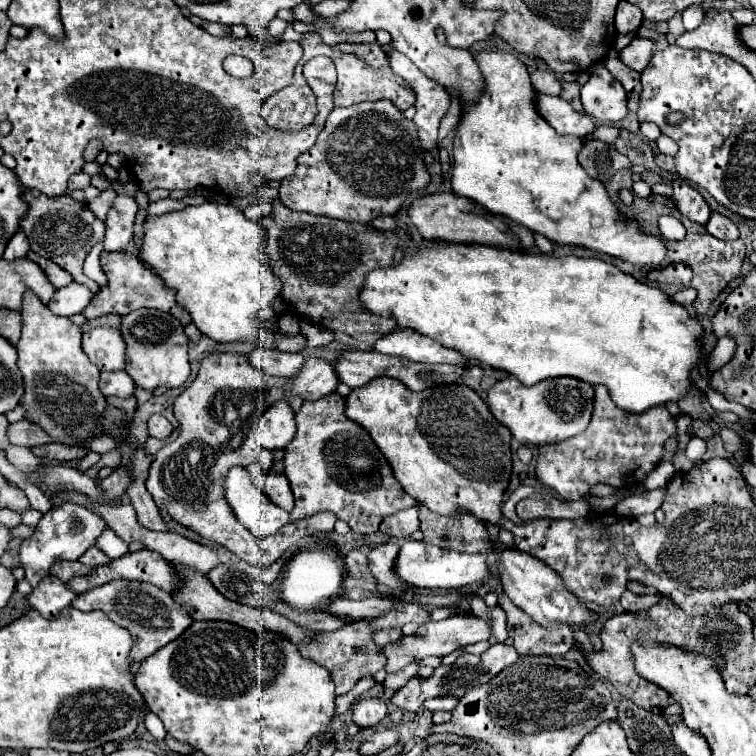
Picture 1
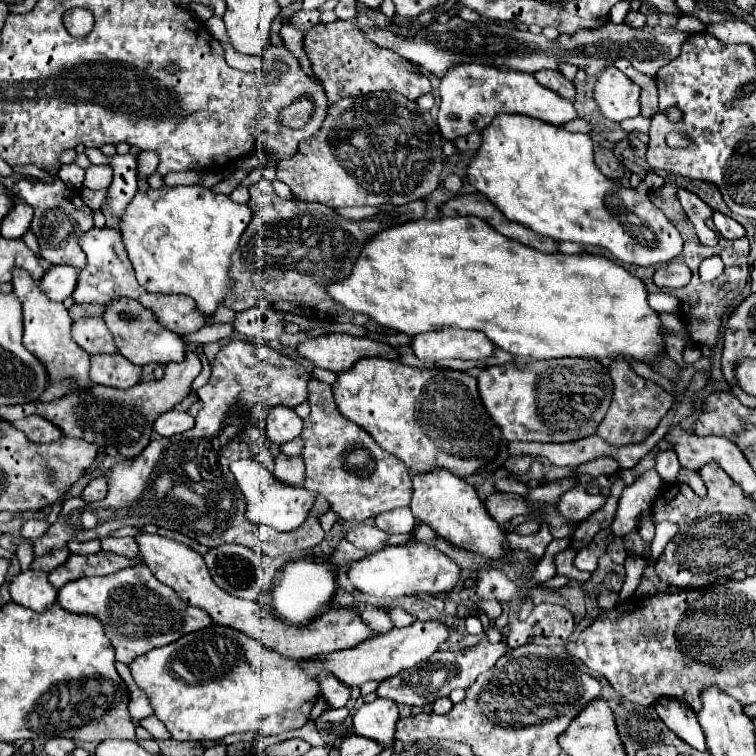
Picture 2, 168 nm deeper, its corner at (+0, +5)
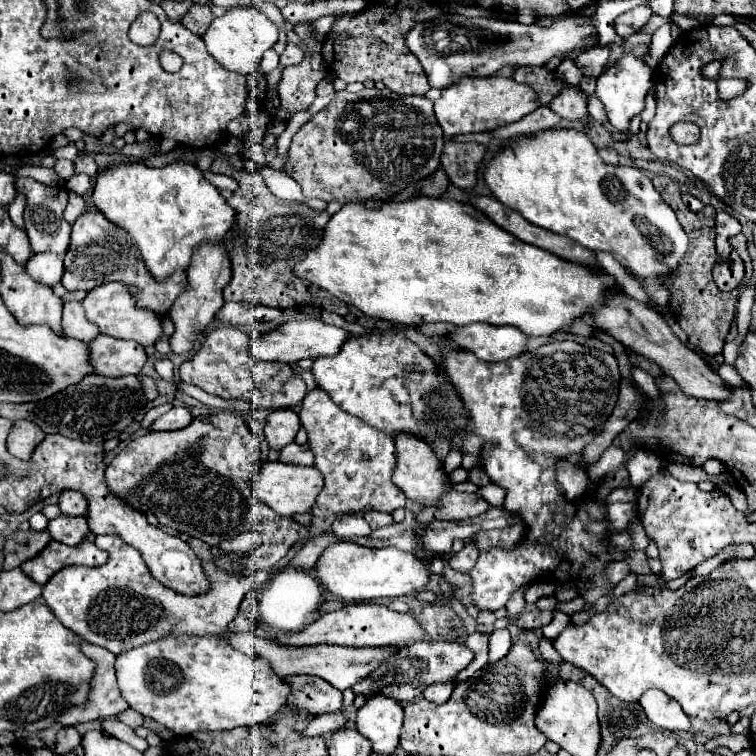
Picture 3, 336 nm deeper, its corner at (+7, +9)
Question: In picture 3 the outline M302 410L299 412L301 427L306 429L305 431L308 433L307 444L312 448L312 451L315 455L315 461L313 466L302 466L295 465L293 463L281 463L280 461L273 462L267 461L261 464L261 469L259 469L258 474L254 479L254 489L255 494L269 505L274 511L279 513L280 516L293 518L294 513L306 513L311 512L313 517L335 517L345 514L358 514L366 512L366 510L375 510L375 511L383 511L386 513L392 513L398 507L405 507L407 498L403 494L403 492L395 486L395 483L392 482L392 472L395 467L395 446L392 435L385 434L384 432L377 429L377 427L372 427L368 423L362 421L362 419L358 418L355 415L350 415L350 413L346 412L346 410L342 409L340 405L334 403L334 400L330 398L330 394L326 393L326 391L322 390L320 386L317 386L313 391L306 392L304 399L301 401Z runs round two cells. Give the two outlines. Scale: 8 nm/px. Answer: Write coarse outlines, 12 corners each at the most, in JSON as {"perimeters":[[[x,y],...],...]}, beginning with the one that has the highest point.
{"perimeters":[[[320,386],[301,427],[324,487],[313,517],[392,513],[392,435]],[[267,461],[255,494],[280,516],[311,512],[324,487],[314,466]]]}

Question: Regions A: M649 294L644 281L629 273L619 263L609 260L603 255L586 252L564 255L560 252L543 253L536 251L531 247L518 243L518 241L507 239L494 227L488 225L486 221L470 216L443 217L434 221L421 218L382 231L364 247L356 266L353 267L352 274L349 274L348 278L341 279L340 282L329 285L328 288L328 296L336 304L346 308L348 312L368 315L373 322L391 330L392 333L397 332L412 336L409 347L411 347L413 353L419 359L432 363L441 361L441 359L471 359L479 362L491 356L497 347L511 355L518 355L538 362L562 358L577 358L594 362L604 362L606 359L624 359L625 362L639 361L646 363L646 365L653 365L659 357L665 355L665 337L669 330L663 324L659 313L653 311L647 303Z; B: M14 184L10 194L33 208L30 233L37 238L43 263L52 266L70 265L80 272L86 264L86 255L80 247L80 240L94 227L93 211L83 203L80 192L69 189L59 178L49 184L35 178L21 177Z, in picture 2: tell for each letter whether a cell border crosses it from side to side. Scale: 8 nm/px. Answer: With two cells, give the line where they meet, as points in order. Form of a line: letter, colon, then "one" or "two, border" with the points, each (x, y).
A: two, border (412, 336), (419, 332), (445, 327), (479, 330), (495, 348)
B: one

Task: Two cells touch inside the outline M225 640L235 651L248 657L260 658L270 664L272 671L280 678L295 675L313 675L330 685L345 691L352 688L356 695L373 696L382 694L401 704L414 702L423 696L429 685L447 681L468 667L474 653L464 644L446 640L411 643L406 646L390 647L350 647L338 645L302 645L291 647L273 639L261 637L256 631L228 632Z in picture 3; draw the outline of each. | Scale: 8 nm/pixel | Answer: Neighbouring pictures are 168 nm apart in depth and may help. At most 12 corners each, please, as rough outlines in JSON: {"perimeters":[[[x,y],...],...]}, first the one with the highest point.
{"perimeters":[[[256,631],[228,632],[235,651],[280,678],[319,677],[340,692],[399,646],[291,647]],[[446,640],[399,646],[356,695],[401,704],[468,667],[474,653]]]}

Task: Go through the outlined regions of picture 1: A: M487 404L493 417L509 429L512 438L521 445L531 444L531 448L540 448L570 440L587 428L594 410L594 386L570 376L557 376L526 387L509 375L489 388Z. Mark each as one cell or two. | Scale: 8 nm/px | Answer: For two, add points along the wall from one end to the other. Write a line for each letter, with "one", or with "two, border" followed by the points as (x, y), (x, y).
A: one

